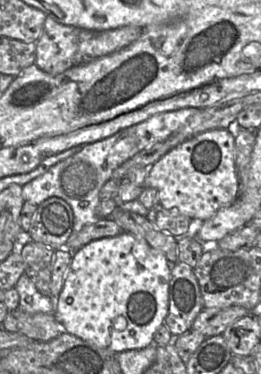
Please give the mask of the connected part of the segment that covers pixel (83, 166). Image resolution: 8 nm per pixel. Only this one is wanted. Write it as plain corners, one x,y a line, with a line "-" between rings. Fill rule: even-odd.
182,108
155,114
143,122
125,128
100,141
83,145
74,155
53,165
47,172
22,186
22,196
36,206
50,197
59,197
67,202
73,211
73,232
79,232
85,225
97,222
97,207
101,200
100,190
112,179
112,173
126,160
137,153
166,140
179,130
186,121
201,108

